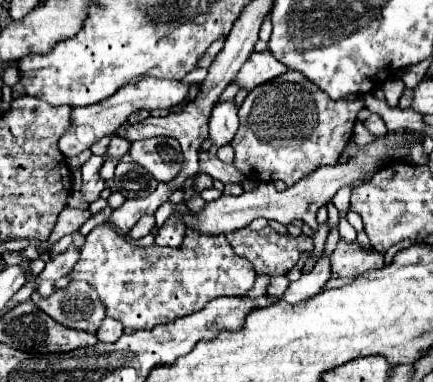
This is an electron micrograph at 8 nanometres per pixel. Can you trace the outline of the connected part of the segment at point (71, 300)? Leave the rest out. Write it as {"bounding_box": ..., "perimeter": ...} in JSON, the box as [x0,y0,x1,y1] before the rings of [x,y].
{"bounding_box":[31,280,107,334],"perimeter":[[[83,280],[69,282],[67,288],[55,290],[47,298],[35,290],[31,300],[59,324],[91,334],[97,334],[99,324],[107,316],[97,292]]]}

